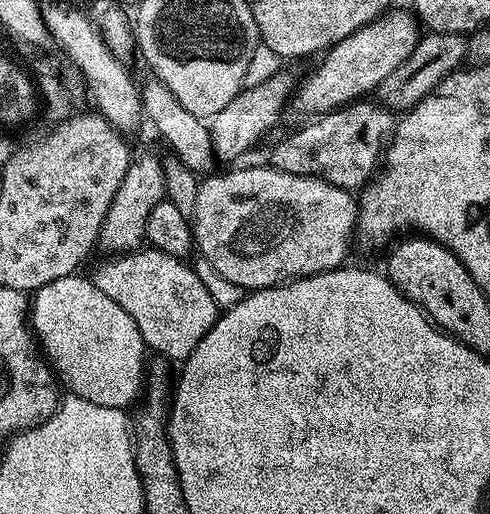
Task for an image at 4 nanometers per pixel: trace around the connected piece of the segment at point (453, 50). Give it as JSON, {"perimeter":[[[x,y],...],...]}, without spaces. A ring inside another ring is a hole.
{"perimeter":[[[426,32],[418,36],[415,51],[383,79],[375,90],[375,97],[380,104],[390,111],[408,111],[415,108],[427,95],[431,95],[439,87],[439,83],[452,73],[462,68],[466,60],[466,38],[460,33]]]}

